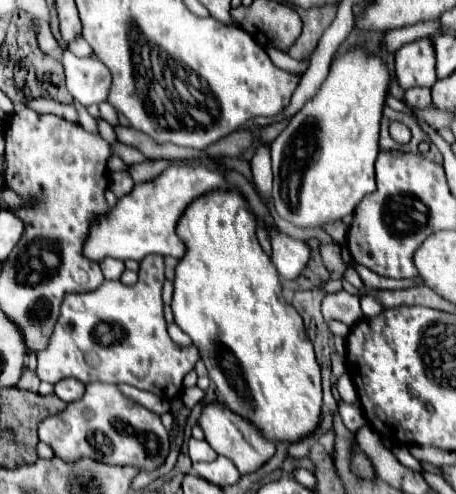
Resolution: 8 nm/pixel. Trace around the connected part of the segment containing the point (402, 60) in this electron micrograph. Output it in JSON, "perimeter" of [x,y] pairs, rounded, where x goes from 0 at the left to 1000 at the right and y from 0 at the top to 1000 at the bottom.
{"perimeter":[[[923,77],[879,93],[866,105],[866,154],[884,182],[910,170],[950,174],[958,162],[950,81]]]}

